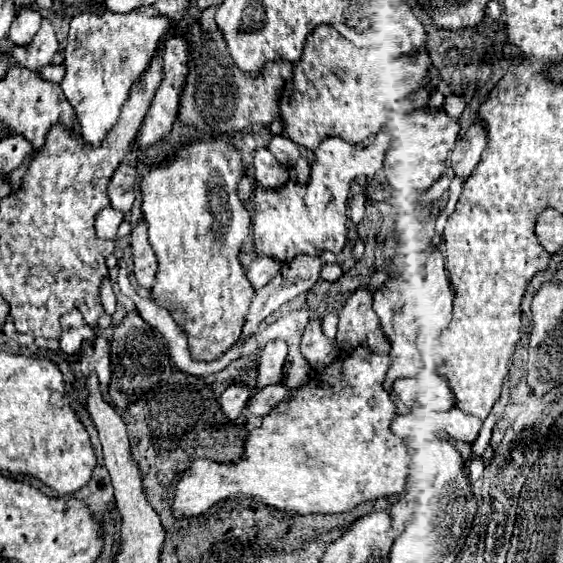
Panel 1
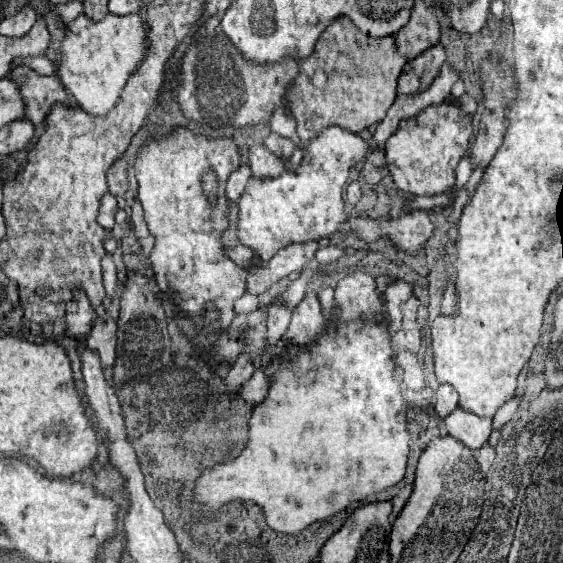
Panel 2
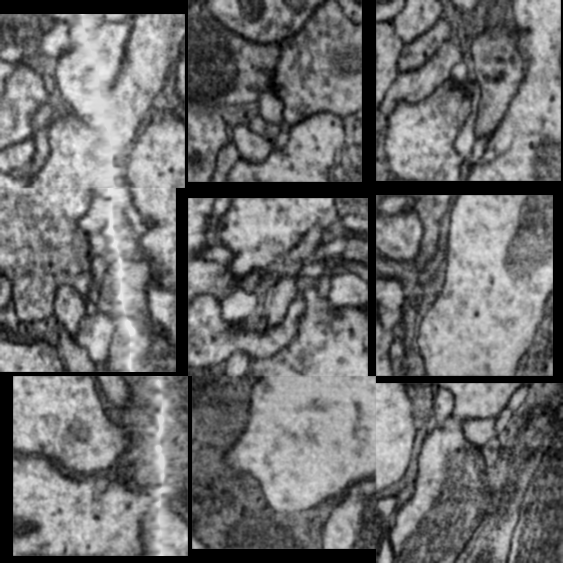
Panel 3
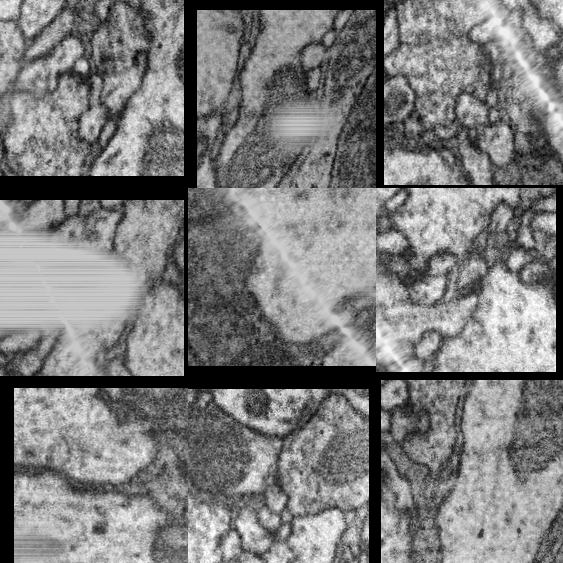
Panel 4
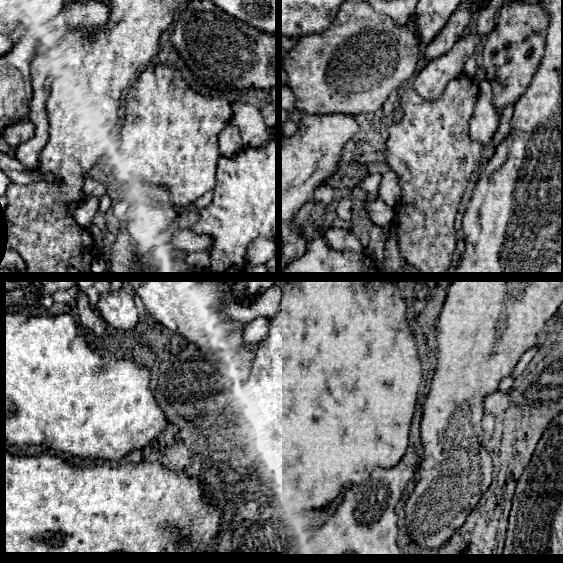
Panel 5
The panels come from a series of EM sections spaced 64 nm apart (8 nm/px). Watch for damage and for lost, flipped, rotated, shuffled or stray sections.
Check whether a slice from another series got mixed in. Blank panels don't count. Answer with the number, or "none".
none

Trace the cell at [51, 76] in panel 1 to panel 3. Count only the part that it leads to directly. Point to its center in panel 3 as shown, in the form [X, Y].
[7, 123]

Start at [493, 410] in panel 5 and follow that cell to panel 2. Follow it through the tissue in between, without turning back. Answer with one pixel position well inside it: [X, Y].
[474, 432]

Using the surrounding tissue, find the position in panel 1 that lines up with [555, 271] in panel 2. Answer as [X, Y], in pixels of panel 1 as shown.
[535, 270]

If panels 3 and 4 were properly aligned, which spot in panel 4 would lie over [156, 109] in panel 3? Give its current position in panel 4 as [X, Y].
[151, 296]

